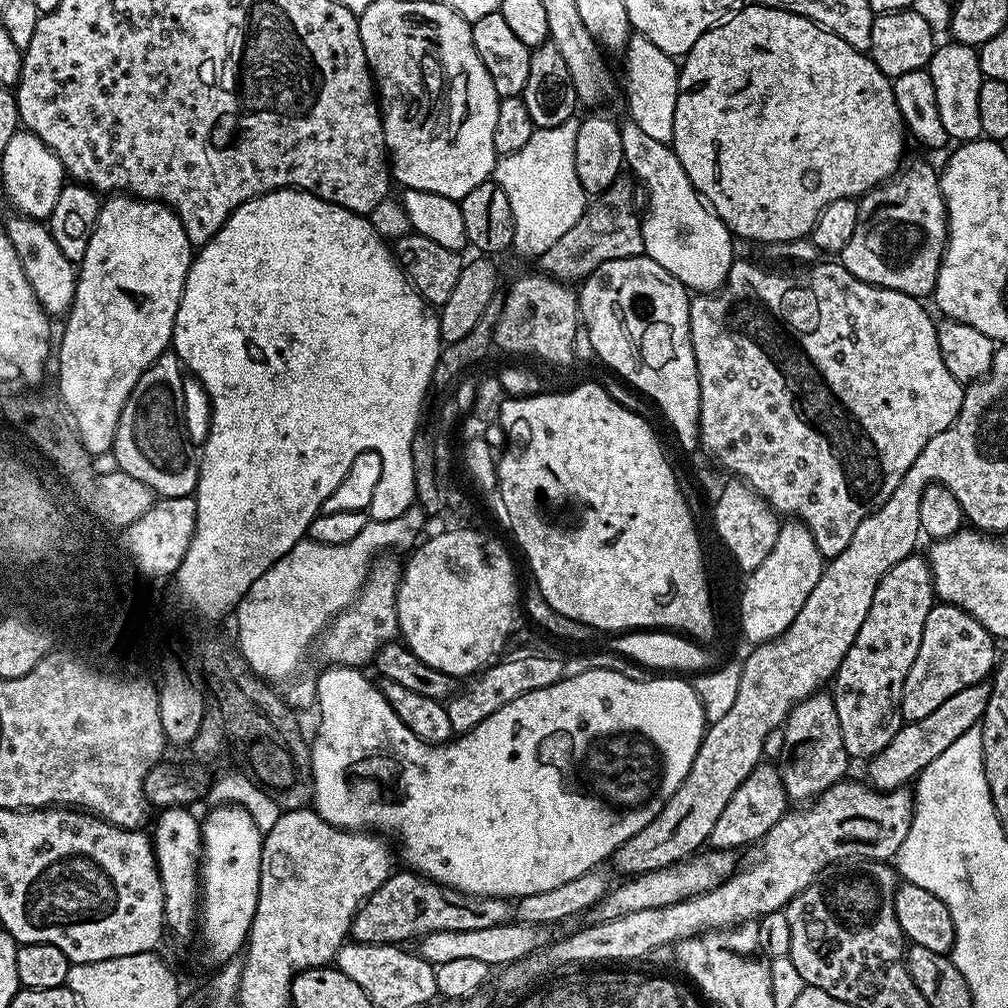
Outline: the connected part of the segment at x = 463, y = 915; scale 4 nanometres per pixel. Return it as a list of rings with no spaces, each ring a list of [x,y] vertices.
[[[411,870],[393,871],[370,898],[366,898],[352,919],[351,939],[357,944],[399,944],[446,930],[486,930],[486,926],[507,924],[514,908],[502,896],[471,896],[445,884],[437,884]]]

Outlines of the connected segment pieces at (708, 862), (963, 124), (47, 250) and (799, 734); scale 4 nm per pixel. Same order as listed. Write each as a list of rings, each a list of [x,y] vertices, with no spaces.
[[[726,848],[701,850],[681,863],[671,864],[662,870],[654,870],[641,876],[623,879],[622,884],[617,883],[609,888],[606,895],[600,899],[600,903],[595,906],[595,919],[613,920],[622,918],[622,914],[630,914],[634,910],[665,908],[671,904],[689,900],[692,896],[701,896],[704,892],[723,884],[733,872],[737,871],[736,856],[735,851]]]
[[[947,43],[937,47],[927,67],[930,78],[934,78],[938,114],[942,117],[942,126],[946,126],[949,141],[979,140],[982,136],[982,122],[978,118],[978,90],[985,79],[978,66],[978,51],[965,44]]]
[[[12,214],[12,217],[6,221],[6,227],[10,242],[22,262],[24,273],[38,298],[38,302],[49,317],[63,317],[72,307],[72,299],[76,293],[78,272],[73,261],[68,260],[66,254],[62,254],[62,250],[58,250],[58,242],[54,242],[47,223],[31,220],[28,216]]]
[[[827,691],[815,692],[812,696],[807,696],[801,704],[794,705],[783,725],[783,732],[782,744],[786,755],[783,757],[785,760],[780,768],[780,777],[789,801],[811,802],[849,775],[850,757],[842,742],[842,726],[838,726],[836,702]]]

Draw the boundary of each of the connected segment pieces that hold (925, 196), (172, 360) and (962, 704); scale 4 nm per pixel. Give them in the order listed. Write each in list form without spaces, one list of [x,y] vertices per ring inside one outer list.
[[[916,160],[906,168],[891,180],[885,180],[859,197],[858,226],[854,226],[850,242],[846,242],[838,256],[844,268],[862,282],[898,290],[917,298],[931,297],[936,290],[938,270],[948,244],[948,211],[944,205],[937,169],[932,169],[924,160]]]
[[[175,351],[162,353],[138,378],[122,414],[112,443],[111,455],[121,472],[146,482],[157,497],[190,496],[196,491],[200,462],[184,421],[184,376],[186,369]]]
[[[980,681],[946,699],[937,710],[926,714],[926,718],[901,723],[898,734],[894,734],[894,738],[890,738],[890,742],[886,742],[886,746],[867,761],[867,783],[878,792],[892,792],[895,788],[911,785],[924,768],[930,766],[938,754],[942,754],[942,750],[950,747],[956,739],[962,738],[966,730],[981,723],[991,692],[991,683]]]

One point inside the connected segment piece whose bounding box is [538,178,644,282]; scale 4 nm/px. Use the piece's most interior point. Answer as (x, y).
(609, 229)

